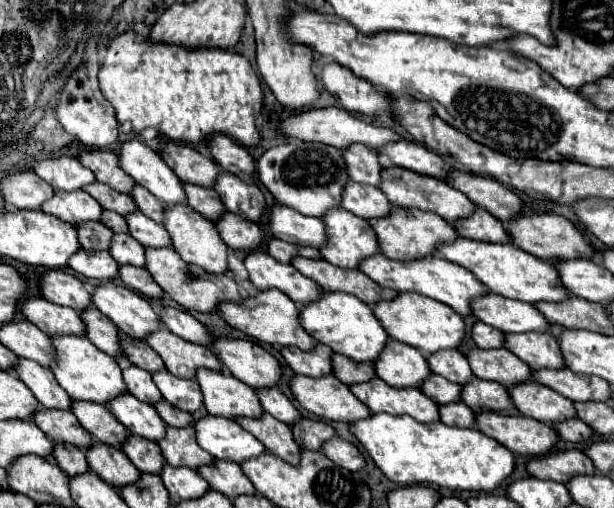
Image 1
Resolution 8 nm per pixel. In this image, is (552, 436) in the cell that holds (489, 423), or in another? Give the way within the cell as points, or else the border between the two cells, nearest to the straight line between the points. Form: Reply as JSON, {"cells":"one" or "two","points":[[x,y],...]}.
{"cells":"one","points":[[490,422],[502,431],[514,431],[529,444]]}

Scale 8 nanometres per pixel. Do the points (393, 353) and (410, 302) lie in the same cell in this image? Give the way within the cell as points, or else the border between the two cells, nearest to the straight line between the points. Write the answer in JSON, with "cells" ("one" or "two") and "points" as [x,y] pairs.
{"cells":"two","points":[[391,339],[397,340],[399,343],[404,343],[408,346],[417,348],[423,355],[426,356]]}

